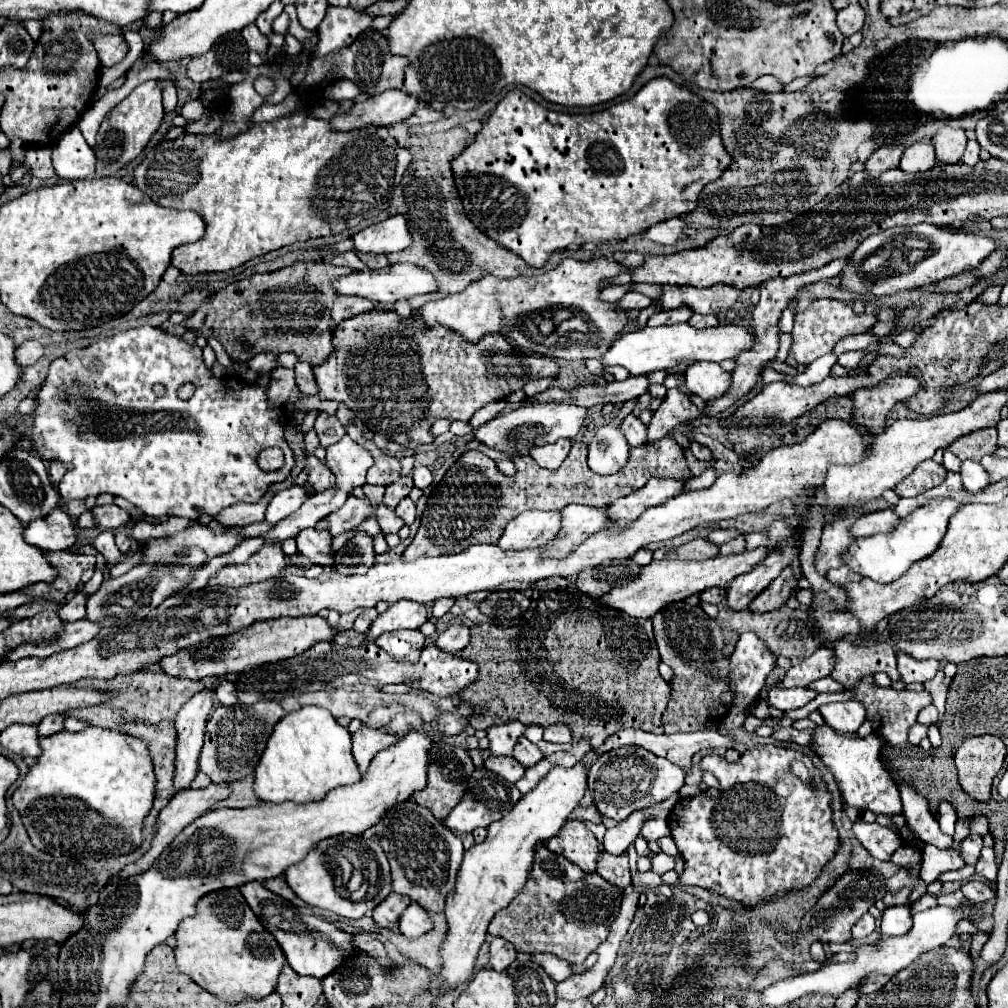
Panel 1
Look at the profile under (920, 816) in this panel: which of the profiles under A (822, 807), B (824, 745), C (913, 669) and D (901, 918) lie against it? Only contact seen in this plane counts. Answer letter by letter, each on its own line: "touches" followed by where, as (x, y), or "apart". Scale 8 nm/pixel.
A: apart
B: touches (900, 797)
C: apart
D: apart

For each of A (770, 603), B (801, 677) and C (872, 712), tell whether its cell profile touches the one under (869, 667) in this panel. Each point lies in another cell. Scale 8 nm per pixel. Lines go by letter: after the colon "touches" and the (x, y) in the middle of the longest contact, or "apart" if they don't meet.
A: apart
B: touches (835, 659)
C: touches (860, 681)

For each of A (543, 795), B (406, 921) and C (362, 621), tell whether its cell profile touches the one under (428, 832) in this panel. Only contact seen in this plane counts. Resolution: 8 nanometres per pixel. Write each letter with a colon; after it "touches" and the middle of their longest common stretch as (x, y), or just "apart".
A: touches (455, 881)
B: touches (420, 905)
C: apart

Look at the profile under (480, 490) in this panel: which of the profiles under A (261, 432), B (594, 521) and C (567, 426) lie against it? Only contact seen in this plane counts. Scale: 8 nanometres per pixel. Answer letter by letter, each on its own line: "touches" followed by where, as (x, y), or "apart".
A: apart
B: touches (583, 505)
C: touches (519, 454)

